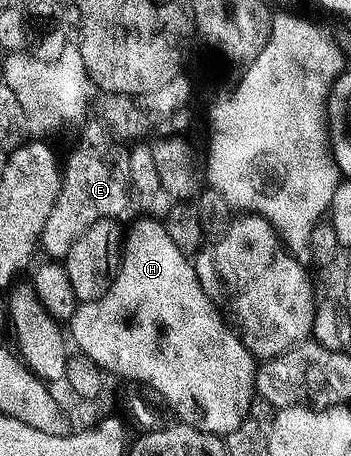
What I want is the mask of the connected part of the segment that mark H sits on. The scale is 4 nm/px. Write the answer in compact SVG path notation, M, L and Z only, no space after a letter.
M160 218L137 219L130 227L127 227L123 235L121 264L117 266L117 273L113 276L113 284L109 286L107 293L103 293L103 297L99 297L95 301L81 303L78 306L71 318L67 320L67 331L71 336L72 346L74 343L77 346L74 348L80 354L91 357L91 361L95 361L95 365L101 368L102 372L109 374L110 371L113 375L122 375L125 381L145 383L151 389L155 389L165 399L170 412L180 422L185 423L189 427L223 437L227 433L231 433L231 429L239 429L241 422L250 418L251 411L249 411L249 406L252 405L253 401L255 402L254 387L256 385L258 360L245 348L241 336L230 326L226 316L218 311L217 306L207 297L207 293L203 293L203 285L199 285L199 277L197 276L194 260L186 252L181 251L171 241L171 237L167 237L167 229Z

